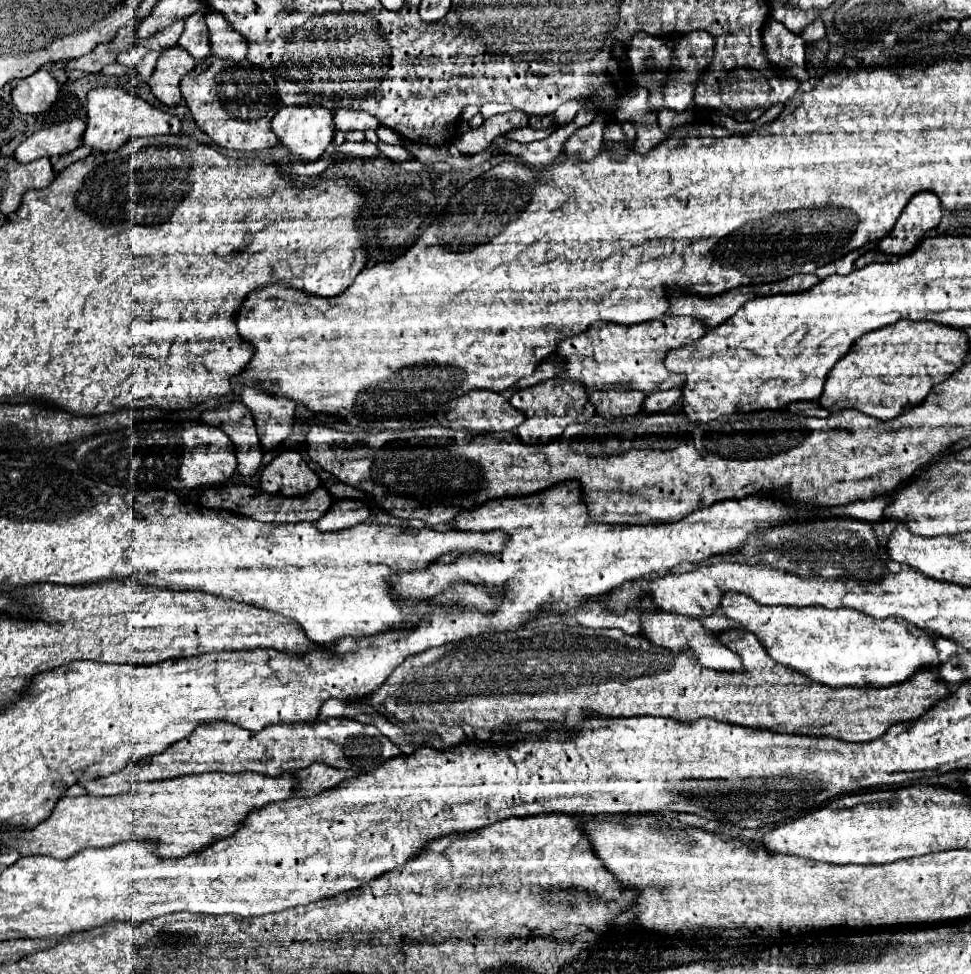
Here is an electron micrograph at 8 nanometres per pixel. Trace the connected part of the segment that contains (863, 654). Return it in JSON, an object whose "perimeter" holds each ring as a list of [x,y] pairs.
{"perimeter":[[[727,592],[723,596],[721,608],[729,620],[733,620],[741,628],[753,632],[775,662],[785,664],[793,670],[799,670],[805,676],[809,676],[811,680],[823,682],[827,686],[885,688],[885,686],[893,686],[893,684],[899,684],[899,682],[911,678],[919,668],[925,668],[925,666],[937,668],[939,666],[939,656],[933,646],[933,638],[925,630],[921,630],[921,628],[913,626],[911,622],[905,622],[903,618],[897,618],[897,616],[869,618],[869,614],[861,614],[861,610],[849,610],[849,608],[829,610],[829,608],[821,608],[821,606],[803,606],[803,608],[763,606],[763,604],[753,602],[749,596],[735,594],[735,592]]]}

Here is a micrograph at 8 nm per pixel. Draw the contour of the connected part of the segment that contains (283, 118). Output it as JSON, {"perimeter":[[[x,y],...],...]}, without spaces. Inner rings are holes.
{"perimeter":[[[287,106],[271,120],[279,142],[307,160],[319,160],[333,142],[333,114],[319,106]]]}

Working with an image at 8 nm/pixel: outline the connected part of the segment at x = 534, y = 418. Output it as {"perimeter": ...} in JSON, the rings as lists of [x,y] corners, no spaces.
{"perimeter":[[[561,378],[535,384],[531,388],[515,390],[509,402],[525,414],[525,422],[517,428],[517,434],[519,434],[521,442],[529,444],[529,446],[549,444],[549,442],[557,440],[569,424],[589,422],[595,416],[595,408],[591,406],[585,390],[577,382],[569,382],[569,380],[561,380]]]}

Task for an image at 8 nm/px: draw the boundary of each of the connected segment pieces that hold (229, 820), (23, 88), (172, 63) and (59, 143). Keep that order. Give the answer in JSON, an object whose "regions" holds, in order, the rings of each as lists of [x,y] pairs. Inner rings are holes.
{"regions":[[[[209,772],[135,784],[131,792],[121,796],[65,796],[57,802],[51,816],[33,830],[9,832],[3,850],[17,848],[21,856],[45,854],[69,858],[85,848],[109,848],[127,840],[141,840],[153,842],[163,856],[185,856],[241,830],[243,820],[253,810],[277,800],[287,800],[295,794],[297,780],[291,774],[271,778],[257,772]]],[[[37,70],[35,74],[19,80],[13,88],[11,98],[23,114],[43,114],[59,96],[59,82],[47,72]]],[[[165,50],[157,60],[157,68],[149,82],[155,98],[165,106],[177,106],[181,102],[179,82],[195,64],[197,62],[183,50]]],[[[71,120],[39,130],[31,134],[23,144],[19,144],[19,148],[15,150],[15,160],[21,164],[29,164],[39,158],[59,158],[63,154],[69,154],[71,150],[81,146],[83,132],[83,120]]]]}

